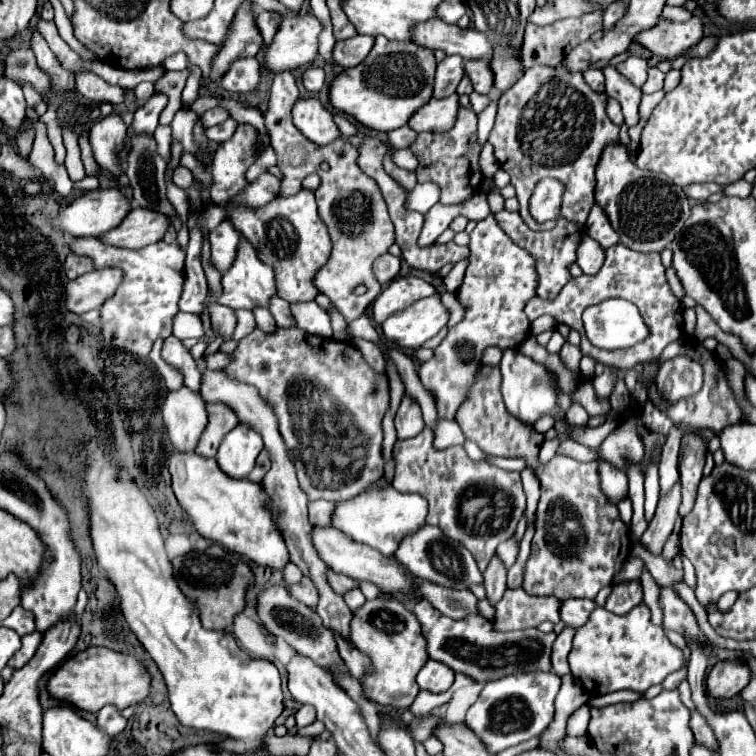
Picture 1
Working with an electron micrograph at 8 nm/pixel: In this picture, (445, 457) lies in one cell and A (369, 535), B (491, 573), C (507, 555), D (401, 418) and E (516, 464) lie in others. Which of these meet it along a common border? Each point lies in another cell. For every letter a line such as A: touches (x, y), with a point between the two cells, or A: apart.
A: touches (418, 494)
B: touches (488, 563)
C: touches (503, 541)
D: touches (413, 436)
E: touches (500, 467)

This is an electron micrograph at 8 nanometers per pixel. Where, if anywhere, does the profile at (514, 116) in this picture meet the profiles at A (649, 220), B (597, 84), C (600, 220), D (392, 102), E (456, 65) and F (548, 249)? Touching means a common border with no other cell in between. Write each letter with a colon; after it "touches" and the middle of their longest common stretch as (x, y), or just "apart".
A: touches (595, 170)
B: touches (590, 86)
C: touches (588, 214)
D: apart
E: apart
F: touches (535, 230)

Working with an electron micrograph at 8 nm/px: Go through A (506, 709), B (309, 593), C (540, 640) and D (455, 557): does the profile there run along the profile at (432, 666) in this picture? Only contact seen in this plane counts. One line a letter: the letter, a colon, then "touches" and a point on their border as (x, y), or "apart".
A: apart
B: apart
C: touches (443, 664)
D: apart

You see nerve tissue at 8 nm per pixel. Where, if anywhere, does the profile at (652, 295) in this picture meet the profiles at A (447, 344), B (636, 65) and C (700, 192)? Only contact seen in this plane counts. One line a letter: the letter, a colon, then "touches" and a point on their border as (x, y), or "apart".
A: touches (524, 311)
B: apart
C: apart

